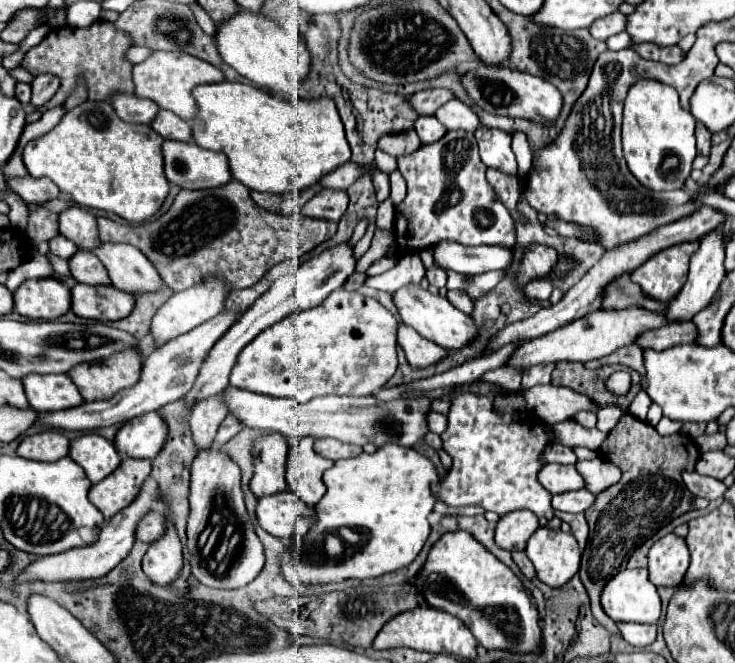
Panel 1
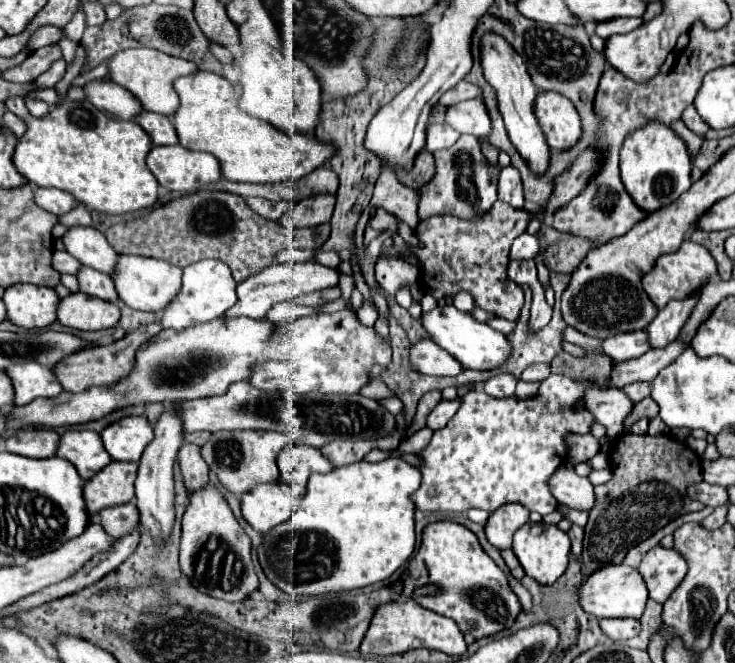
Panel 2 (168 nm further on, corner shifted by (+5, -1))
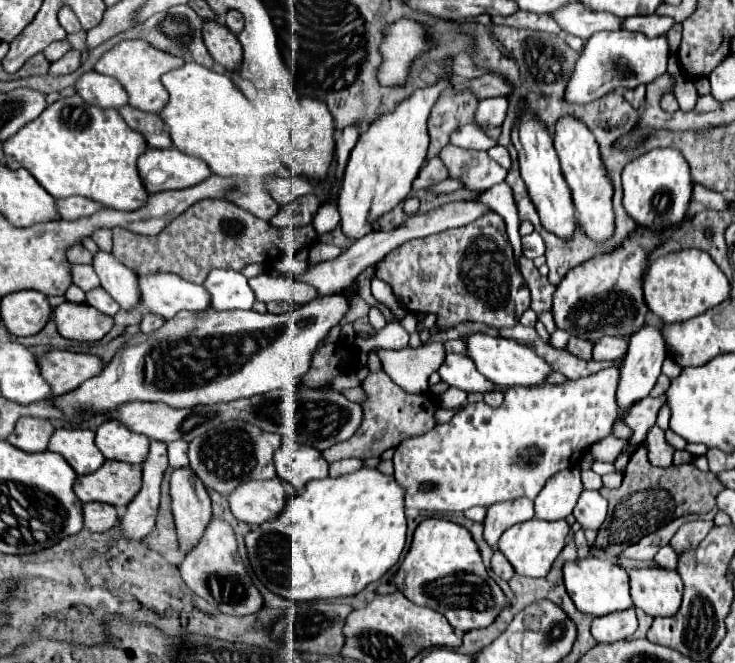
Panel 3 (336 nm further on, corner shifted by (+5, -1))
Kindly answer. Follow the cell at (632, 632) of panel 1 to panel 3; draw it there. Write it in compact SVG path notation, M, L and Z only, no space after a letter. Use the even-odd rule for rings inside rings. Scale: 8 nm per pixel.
M634 609L610 613L604 617L594 617L592 621L592 635L598 643L614 643L628 639L636 629L638 629L638 619Z

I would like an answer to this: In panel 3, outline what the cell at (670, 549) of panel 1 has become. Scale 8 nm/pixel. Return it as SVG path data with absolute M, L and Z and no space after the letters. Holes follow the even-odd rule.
M634 567L630 575L630 593L636 607L652 617L670 617L682 601L682 579L678 571L656 567Z

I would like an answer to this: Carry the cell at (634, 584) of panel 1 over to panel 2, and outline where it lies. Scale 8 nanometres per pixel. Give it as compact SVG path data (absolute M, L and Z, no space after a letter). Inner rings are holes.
M624 563L620 565L604 565L596 569L590 577L582 581L578 587L578 603L586 613L592 613L594 617L632 617L640 619L644 613L648 601L648 591L644 589L644 581L640 573L634 567L628 567Z

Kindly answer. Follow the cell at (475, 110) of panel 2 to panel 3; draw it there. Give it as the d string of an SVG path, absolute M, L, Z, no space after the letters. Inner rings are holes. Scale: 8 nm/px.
M504 97L480 99L480 103L476 107L476 125L484 125L484 127L502 125L506 111L508 111L508 103Z

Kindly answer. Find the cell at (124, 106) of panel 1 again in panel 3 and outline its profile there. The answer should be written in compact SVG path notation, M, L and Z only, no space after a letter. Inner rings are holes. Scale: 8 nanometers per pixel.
M88 71L76 81L74 87L88 105L98 105L102 109L116 109L116 111L120 109L120 105L128 105L126 89L108 75Z

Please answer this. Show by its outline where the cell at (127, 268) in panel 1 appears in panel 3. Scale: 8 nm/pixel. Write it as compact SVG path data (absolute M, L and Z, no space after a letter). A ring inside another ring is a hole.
M150 273L138 277L140 285L140 305L164 317L166 321L172 319L178 311L204 311L210 307L208 293L174 273Z

